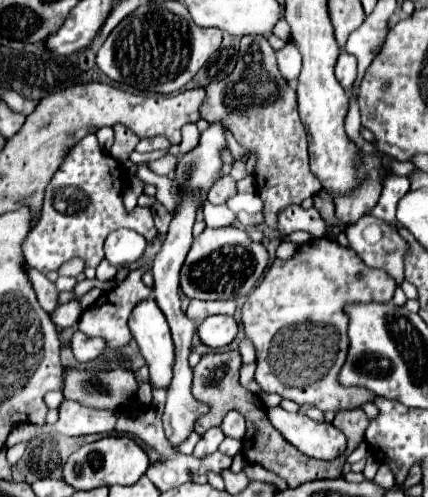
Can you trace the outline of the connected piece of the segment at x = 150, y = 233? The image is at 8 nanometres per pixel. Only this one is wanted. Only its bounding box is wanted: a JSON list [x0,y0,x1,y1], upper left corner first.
[24,134,158,274]

